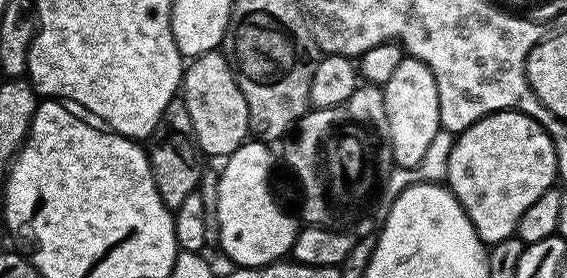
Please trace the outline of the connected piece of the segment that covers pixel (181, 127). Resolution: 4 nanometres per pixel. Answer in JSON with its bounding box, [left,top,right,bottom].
[145,98,203,209]

